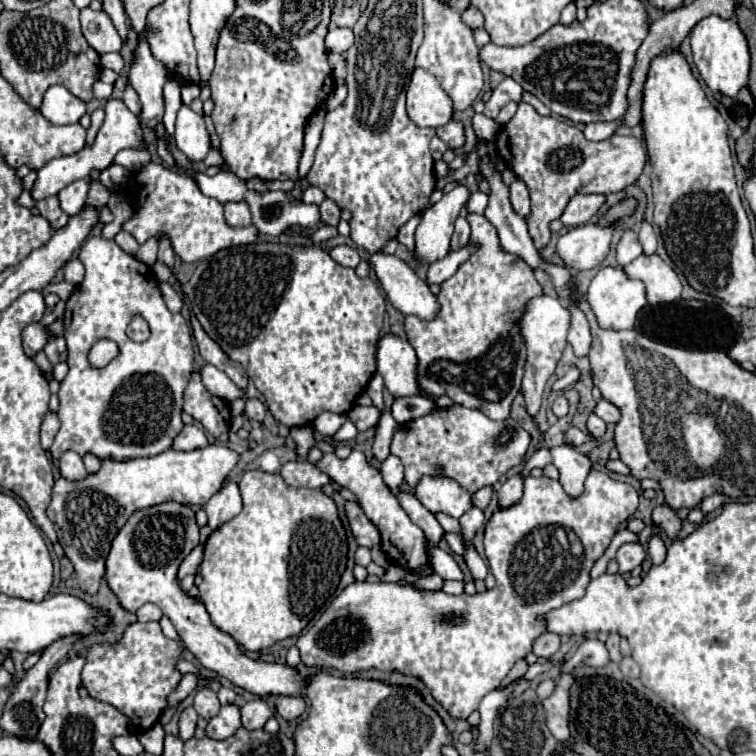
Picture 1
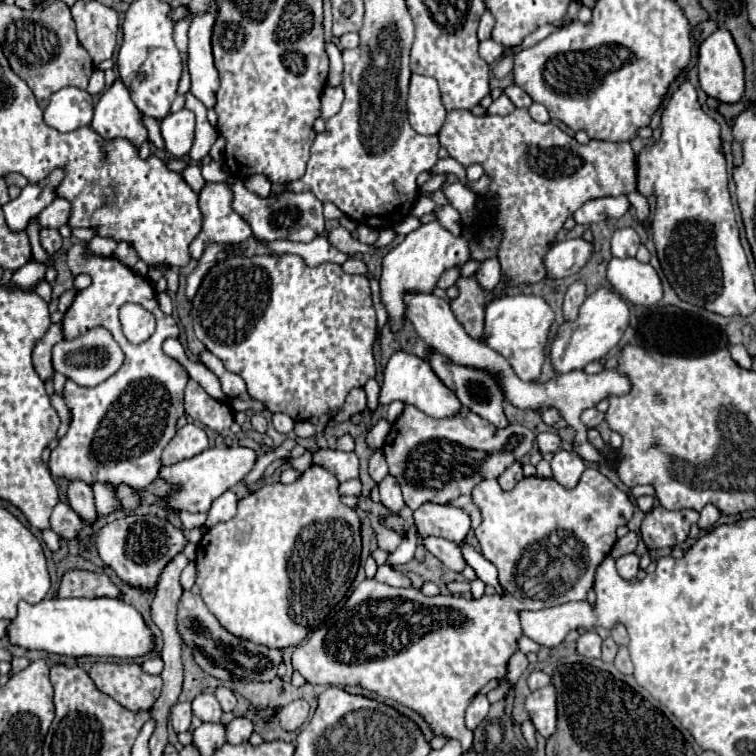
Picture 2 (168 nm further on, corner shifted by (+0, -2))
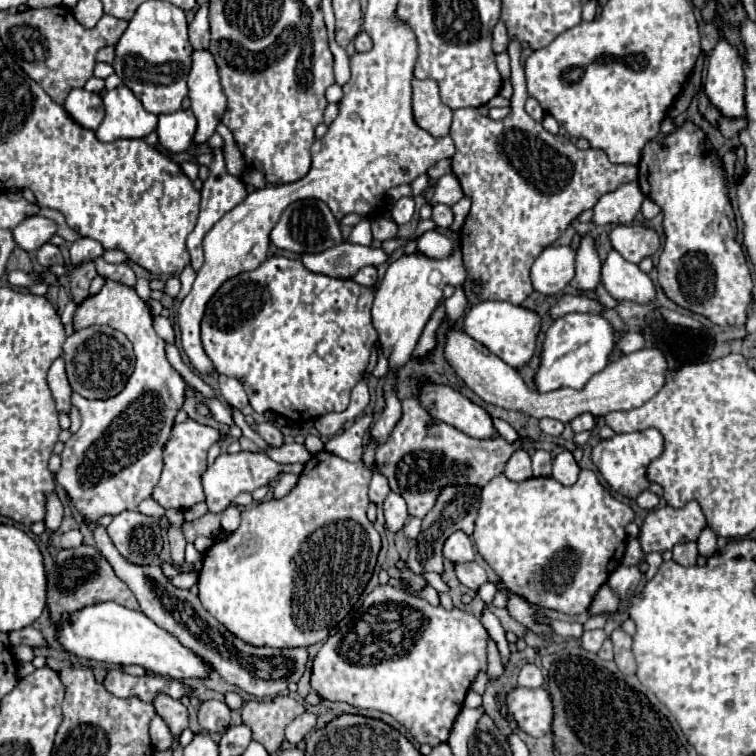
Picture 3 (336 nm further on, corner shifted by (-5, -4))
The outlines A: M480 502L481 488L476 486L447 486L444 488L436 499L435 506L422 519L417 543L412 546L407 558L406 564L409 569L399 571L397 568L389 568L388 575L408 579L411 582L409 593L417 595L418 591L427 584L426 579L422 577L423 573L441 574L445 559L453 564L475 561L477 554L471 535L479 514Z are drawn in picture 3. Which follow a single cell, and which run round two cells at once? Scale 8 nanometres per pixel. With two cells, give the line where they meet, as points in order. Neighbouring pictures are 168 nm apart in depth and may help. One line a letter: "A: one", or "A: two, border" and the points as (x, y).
A: two, border (470, 535), (462, 529), (456, 529), (442, 544), (442, 557), (444, 559)

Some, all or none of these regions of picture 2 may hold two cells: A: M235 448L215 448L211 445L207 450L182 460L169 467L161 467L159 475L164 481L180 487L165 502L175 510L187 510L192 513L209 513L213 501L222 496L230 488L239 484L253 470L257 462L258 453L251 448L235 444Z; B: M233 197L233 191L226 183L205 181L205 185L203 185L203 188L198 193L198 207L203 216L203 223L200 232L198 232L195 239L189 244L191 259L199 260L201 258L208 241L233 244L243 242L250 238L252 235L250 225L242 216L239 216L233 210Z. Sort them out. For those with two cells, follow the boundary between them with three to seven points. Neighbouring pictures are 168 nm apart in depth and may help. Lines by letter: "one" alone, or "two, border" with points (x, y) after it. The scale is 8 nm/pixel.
A: one
B: one

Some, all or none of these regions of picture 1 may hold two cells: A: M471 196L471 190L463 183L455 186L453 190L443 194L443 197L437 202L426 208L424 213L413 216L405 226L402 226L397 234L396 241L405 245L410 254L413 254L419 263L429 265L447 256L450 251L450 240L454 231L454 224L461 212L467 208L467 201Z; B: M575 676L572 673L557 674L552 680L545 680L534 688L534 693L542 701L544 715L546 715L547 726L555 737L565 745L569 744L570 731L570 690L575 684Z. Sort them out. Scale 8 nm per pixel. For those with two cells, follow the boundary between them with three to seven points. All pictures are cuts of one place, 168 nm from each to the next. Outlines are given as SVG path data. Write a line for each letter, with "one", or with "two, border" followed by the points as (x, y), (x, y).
A: two, border (422, 214), (414, 230), (413, 253)
B: two, border (556, 678), (553, 691), (541, 700)

